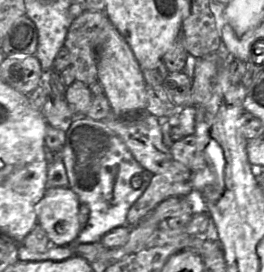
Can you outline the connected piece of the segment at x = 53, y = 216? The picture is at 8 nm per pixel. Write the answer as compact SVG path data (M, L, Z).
M68 187L45 191L37 205L37 223L55 246L71 244L80 234L78 196Z

